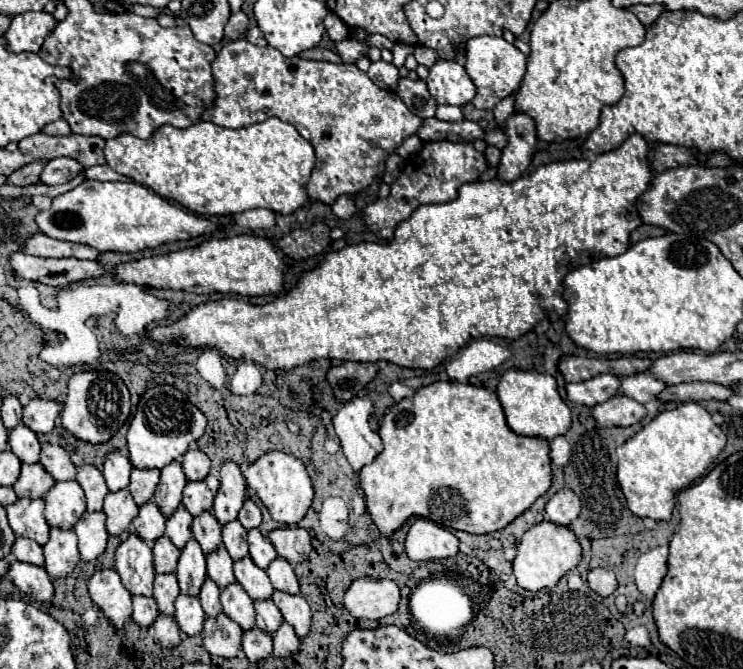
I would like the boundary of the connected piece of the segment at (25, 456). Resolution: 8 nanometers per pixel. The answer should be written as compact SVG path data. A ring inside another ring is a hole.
M22 423L8 433L10 451L20 459L20 463L38 463L40 459L40 441L34 431Z

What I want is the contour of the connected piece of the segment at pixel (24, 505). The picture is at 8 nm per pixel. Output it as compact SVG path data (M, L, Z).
M18 499L14 505L6 507L8 523L18 537L26 537L44 545L48 541L48 523L44 519L42 499Z

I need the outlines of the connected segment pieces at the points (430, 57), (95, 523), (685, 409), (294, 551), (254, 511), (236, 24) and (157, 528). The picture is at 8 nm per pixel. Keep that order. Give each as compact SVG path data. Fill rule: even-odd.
M416 45L416 47L414 47L414 57L416 57L416 61L418 61L420 65L424 65L424 67L432 67L434 63L440 61L438 53L436 53L434 49L430 49L430 47L424 47L424 45Z
M84 513L82 519L74 525L82 561L94 561L104 553L108 539L104 521L106 521L104 513Z
M690 401L678 405L676 409L662 411L618 447L616 479L626 497L628 509L642 519L670 519L676 493L704 477L724 445L726 435L702 405Z
M300 527L276 529L268 535L268 539L274 545L278 557L286 559L290 565L304 563L308 559L310 549L312 549L310 533L306 529L300 529Z
M250 497L244 501L244 507L240 509L238 521L242 523L242 527L244 527L246 531L256 529L256 527L262 523L262 513L260 513L260 509L254 505L254 501L252 501Z
M238 11L238 13L232 13L232 17L228 19L226 23L226 29L224 29L224 35L226 39L240 39L244 37L248 31L248 17L244 11Z
M148 501L146 505L140 507L138 517L132 523L132 529L136 535L140 535L140 539L144 539L146 543L156 541L158 537L164 535L166 529L166 519L162 517L160 509L156 507L154 501Z

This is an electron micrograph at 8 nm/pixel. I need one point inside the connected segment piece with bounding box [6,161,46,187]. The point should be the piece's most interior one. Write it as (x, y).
(28, 175)

